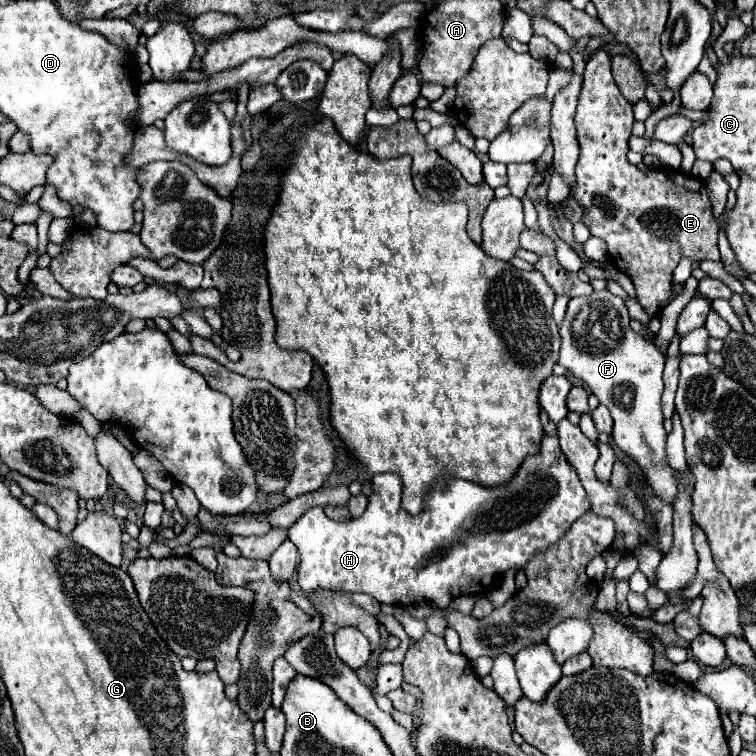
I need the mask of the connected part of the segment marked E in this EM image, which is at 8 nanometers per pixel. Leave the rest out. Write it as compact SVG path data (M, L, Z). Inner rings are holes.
M603 50L595 52L587 60L575 114L581 154L575 170L577 186L573 198L585 208L583 222L591 234L607 242L611 264L633 280L639 304L655 316L671 296L671 274L681 256L719 260L719 226L711 212L705 182L667 170L643 174L627 160L633 122L631 102L621 94L611 76L609 54Z

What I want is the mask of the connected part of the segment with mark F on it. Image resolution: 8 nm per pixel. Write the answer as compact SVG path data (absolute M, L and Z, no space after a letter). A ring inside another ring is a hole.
M607 290L571 298L559 334L559 364L567 368L575 378L583 380L589 386L591 394L595 394L599 402L611 410L611 418L615 422L615 444L639 464L653 494L667 504L673 504L679 488L675 470L669 466L665 452L667 432L663 430L661 414L661 374L665 358L661 352L653 342L631 330L625 302Z

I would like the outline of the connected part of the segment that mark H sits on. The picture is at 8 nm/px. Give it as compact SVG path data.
M547 432L539 442L539 452L527 456L513 478L505 484L489 488L449 474L439 476L423 498L423 510L417 516L411 516L401 506L403 482L397 474L375 474L371 480L373 494L369 496L363 516L347 522L335 522L325 516L323 508L311 508L289 528L291 542L299 550L297 576L305 594L325 588L363 592L373 596L377 602L393 602L399 606L419 602L447 608L457 596L483 594L505 570L521 570L533 552L545 550L551 542L557 542L569 524L589 510L587 494L575 470L567 464L565 454L557 444L557 434Z

